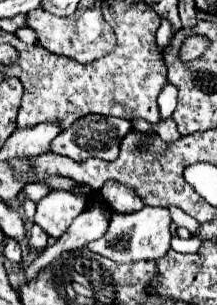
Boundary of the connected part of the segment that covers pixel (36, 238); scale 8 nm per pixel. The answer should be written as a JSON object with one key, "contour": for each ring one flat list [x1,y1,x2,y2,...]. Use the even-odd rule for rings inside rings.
{"contour":[[32,227,32,231,30,231,30,249,34,249,34,247,38,247,38,249,42,249,44,245,46,245,46,241,48,241,48,237,46,237,46,233,40,229,40,227]]}

